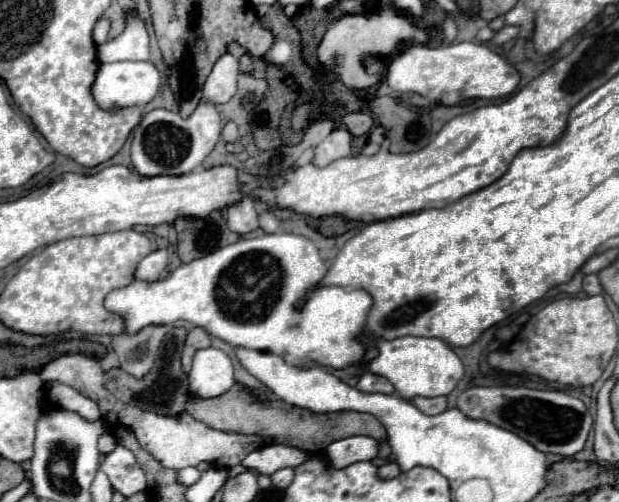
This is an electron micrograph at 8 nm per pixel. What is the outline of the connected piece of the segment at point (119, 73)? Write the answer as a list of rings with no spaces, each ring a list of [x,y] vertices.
[[[120,61],[120,63],[102,63],[96,73],[96,85],[92,89],[94,99],[102,109],[120,109],[132,105],[144,105],[152,101],[160,87],[160,73],[152,63],[140,61]]]

